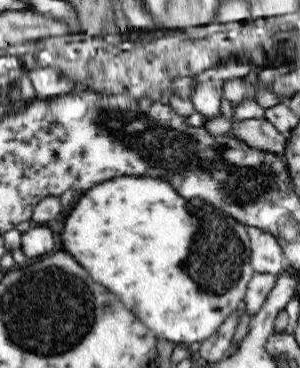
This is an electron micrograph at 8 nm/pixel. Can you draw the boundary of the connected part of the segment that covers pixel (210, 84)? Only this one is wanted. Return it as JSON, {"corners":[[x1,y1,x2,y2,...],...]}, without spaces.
{"corners":[[224,56,218,58,212,68,200,70,200,74,193,77,195,87,189,96,194,103,195,110,202,113,206,120,220,114,220,102,226,82,241,79,254,70,244,56]]}

